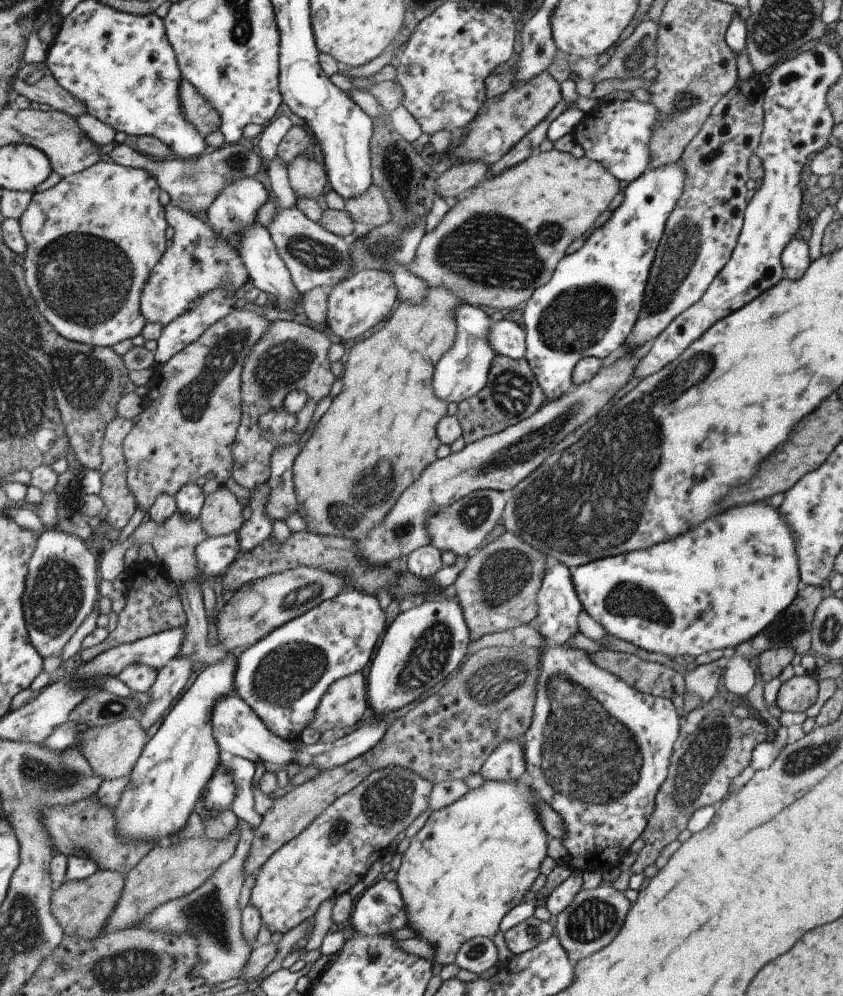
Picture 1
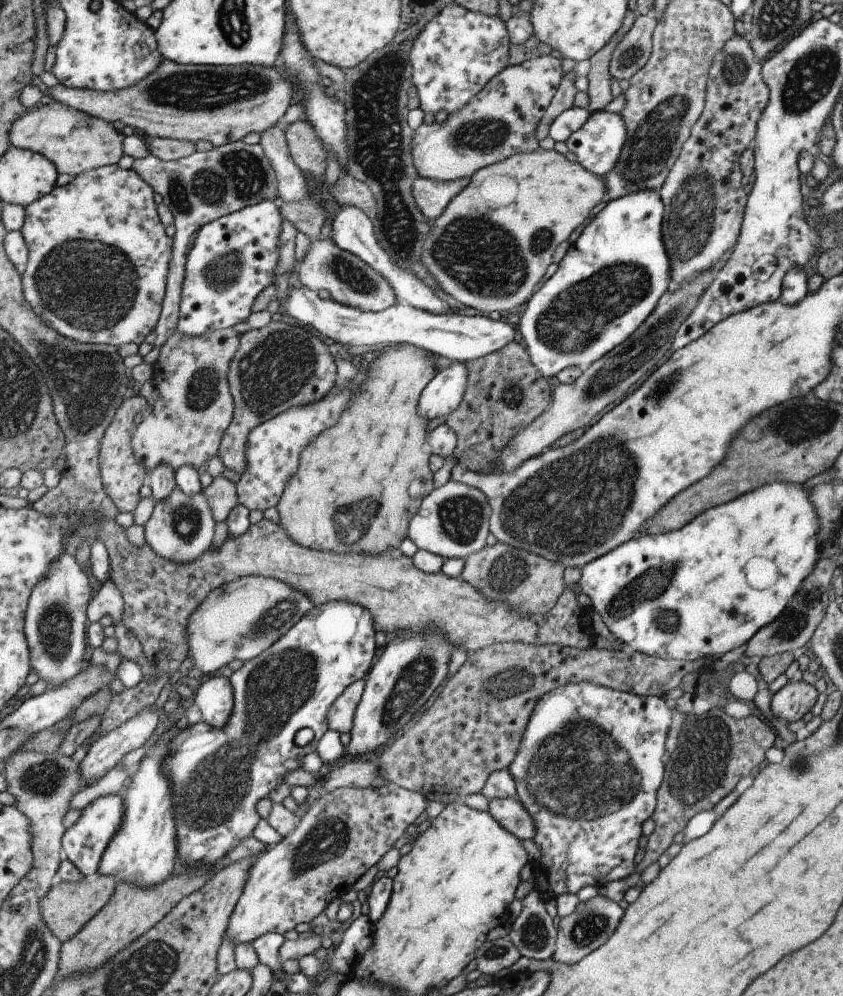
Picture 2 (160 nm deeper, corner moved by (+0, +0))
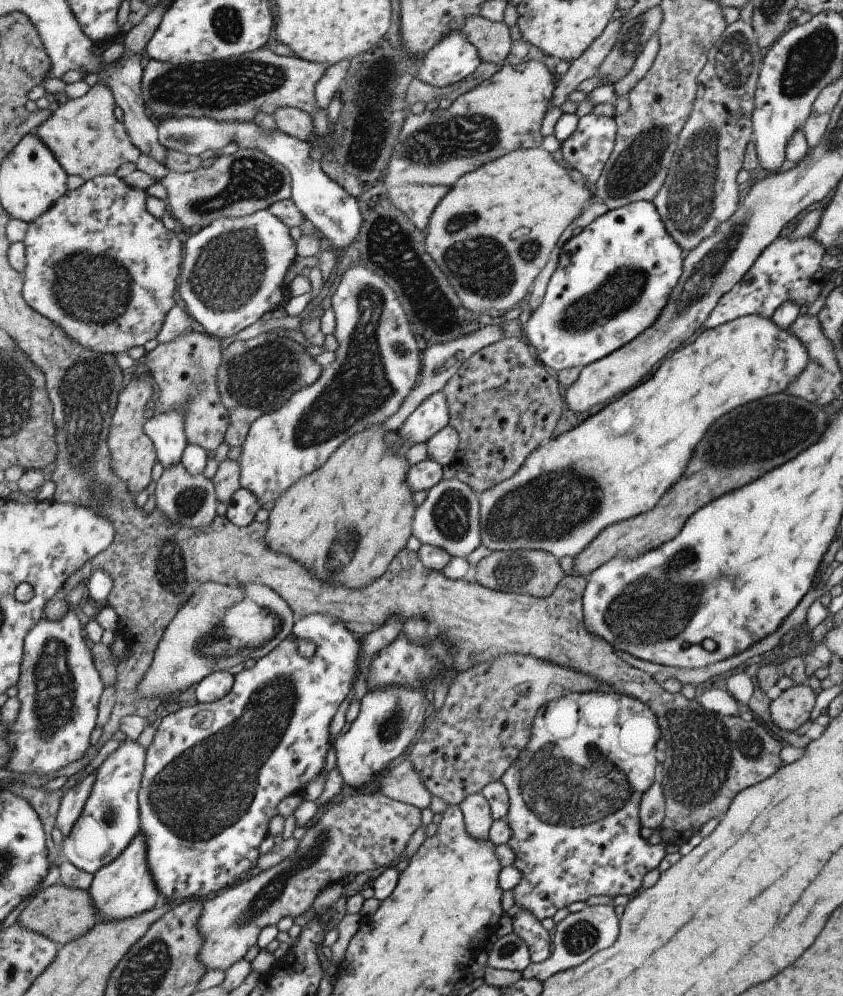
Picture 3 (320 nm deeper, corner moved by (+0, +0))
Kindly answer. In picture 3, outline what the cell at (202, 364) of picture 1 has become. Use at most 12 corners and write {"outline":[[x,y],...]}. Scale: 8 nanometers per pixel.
{"outline":[[191,332],[142,358],[157,401],[181,409],[186,442],[221,444],[218,338]]}

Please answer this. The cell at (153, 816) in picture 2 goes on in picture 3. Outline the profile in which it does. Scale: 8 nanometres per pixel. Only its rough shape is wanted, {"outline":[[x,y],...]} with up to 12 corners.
{"outline":[[140,830],[86,891],[98,922],[165,902],[149,876]]}

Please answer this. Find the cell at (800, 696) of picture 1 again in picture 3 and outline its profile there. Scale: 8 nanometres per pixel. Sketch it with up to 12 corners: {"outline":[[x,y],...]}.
{"outline":[[808,685],[791,686],[770,702],[770,717],[794,731],[817,699]]}

